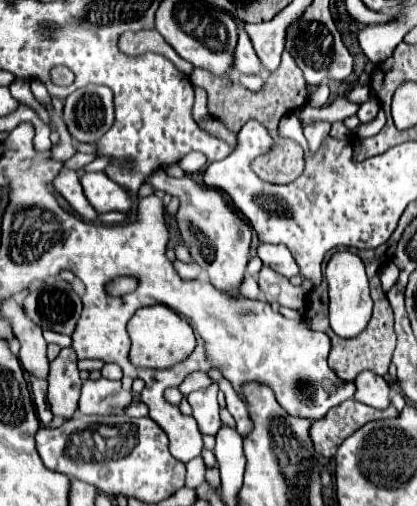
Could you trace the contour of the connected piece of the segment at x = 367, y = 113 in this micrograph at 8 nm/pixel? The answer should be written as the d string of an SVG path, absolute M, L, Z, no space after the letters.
M372 96L370 100L366 100L366 102L360 106L358 118L360 118L362 124L368 124L368 122L372 122L372 120L378 116L378 112L380 112L380 104L378 104L378 100Z

